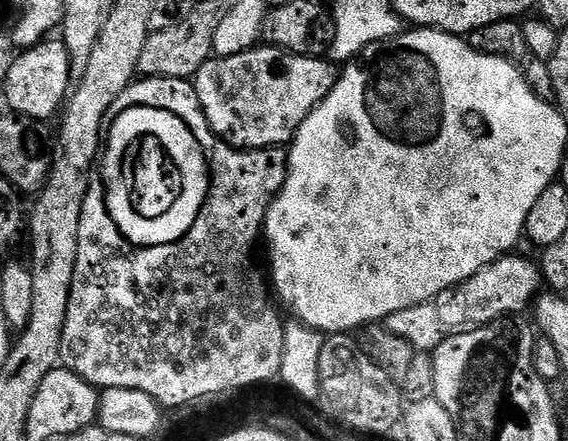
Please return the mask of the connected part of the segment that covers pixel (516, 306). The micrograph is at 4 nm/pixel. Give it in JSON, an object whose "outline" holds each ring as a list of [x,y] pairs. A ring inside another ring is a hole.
{"outline":[[[512,252],[496,258],[493,264],[481,268],[481,272],[469,276],[469,280],[459,286],[441,292],[432,302],[422,302],[413,308],[393,312],[385,319],[387,330],[393,332],[393,336],[401,336],[401,340],[409,340],[416,352],[434,352],[451,334],[473,330],[499,318],[526,315],[523,313],[532,309],[541,293],[540,267],[534,261],[531,263],[517,255]]]}

